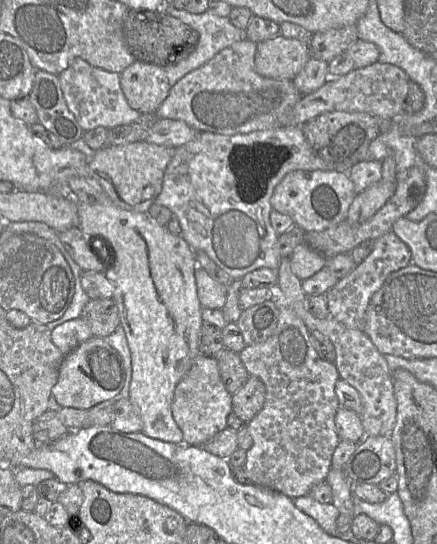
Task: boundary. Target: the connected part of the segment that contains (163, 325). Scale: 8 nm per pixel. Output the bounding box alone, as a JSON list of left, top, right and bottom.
[77,197,203,444]

